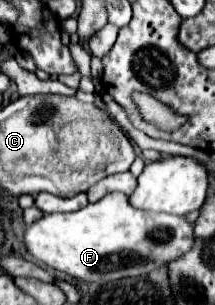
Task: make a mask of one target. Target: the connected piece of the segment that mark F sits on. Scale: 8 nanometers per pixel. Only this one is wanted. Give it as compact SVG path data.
M111 192L77 212L45 214L25 228L23 242L37 262L77 280L103 284L143 276L183 256L193 246L193 226L183 216L137 210L125 194Z

